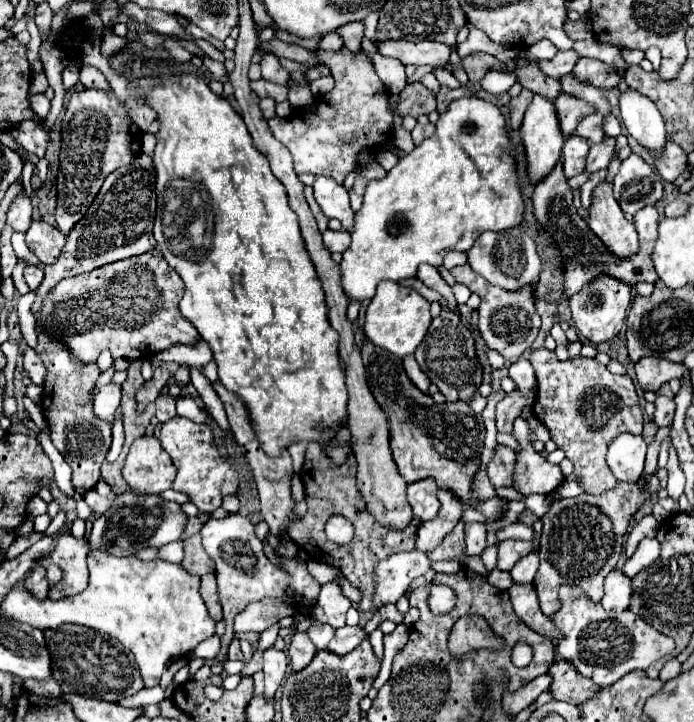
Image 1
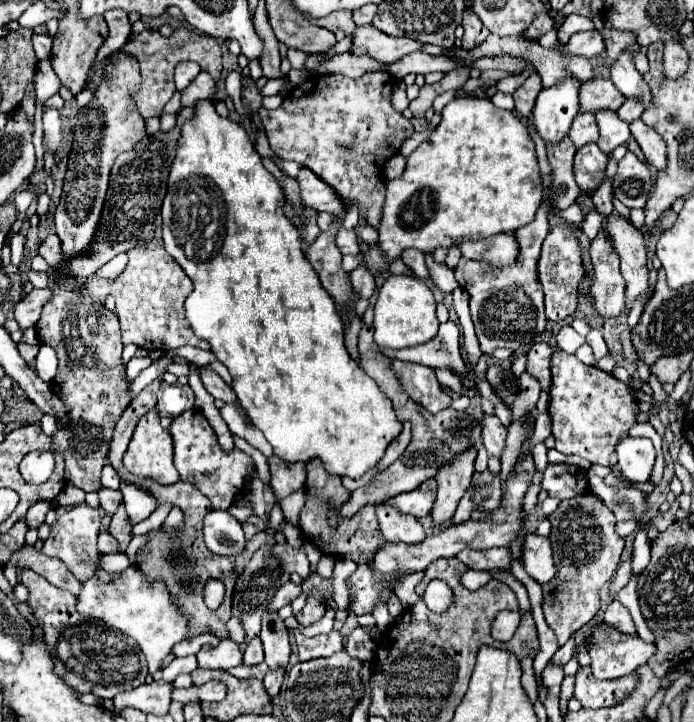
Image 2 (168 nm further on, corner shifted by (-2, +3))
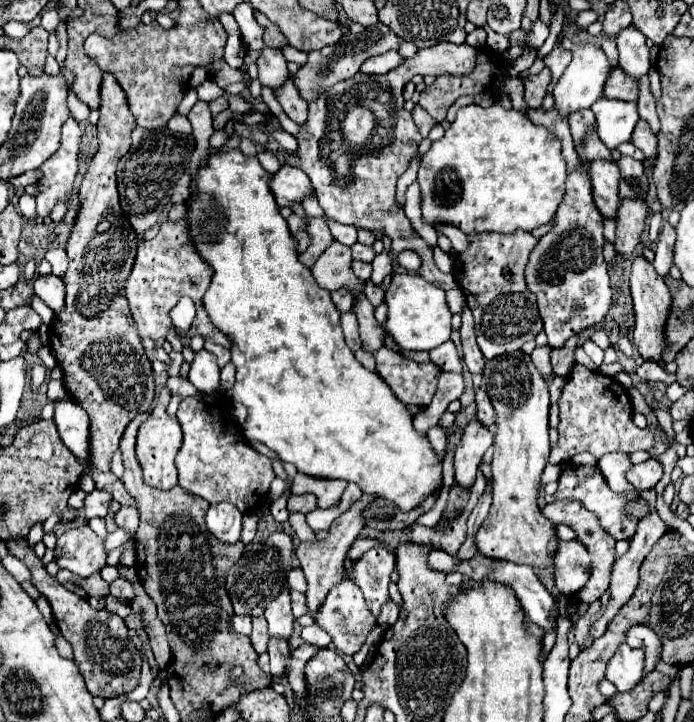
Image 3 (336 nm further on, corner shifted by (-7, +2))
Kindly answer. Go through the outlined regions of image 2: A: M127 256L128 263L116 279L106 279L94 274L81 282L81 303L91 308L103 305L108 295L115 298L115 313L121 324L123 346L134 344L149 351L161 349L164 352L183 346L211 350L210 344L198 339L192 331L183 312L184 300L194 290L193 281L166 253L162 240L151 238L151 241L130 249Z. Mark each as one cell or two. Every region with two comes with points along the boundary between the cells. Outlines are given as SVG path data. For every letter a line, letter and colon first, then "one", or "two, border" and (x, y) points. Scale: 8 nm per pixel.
A: one

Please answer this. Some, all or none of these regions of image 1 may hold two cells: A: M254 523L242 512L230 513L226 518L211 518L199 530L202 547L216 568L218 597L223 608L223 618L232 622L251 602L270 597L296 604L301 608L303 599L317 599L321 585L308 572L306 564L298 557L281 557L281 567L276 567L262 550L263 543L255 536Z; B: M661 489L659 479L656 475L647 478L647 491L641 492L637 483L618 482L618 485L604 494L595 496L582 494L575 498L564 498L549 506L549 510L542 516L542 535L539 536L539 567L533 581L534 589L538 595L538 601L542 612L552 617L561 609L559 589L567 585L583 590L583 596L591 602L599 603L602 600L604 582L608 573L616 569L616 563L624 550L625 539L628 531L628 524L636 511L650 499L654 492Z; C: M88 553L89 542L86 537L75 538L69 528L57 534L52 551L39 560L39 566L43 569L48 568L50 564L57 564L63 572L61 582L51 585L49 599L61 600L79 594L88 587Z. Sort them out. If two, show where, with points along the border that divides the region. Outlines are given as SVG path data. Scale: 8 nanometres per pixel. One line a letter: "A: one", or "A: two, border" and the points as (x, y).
A: one
B: one
C: one

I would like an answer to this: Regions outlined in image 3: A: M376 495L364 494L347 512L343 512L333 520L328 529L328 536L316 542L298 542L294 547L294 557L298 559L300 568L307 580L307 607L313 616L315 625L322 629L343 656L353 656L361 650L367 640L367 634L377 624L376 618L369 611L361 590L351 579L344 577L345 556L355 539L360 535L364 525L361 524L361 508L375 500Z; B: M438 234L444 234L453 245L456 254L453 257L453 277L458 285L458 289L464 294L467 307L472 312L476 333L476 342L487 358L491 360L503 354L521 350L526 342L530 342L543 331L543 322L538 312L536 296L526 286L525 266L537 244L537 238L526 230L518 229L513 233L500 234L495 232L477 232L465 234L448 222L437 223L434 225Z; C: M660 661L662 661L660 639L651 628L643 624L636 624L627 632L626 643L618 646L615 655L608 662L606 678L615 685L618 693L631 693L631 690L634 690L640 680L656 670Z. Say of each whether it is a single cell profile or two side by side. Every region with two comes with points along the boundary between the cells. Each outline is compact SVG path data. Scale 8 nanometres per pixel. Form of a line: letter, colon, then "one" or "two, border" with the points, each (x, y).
A: two, border (344, 577), (326, 593), (326, 596), (313, 615)
B: two, border (466, 234), (468, 245), (463, 251), (456, 253)
C: two, border (626, 643), (642, 651), (642, 674), (644, 676)

